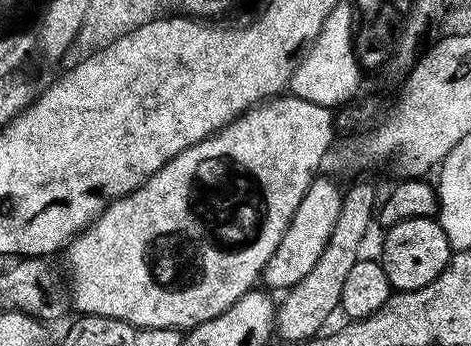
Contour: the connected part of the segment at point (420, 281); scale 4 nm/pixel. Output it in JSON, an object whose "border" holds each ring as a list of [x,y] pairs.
{"border":[[[432,217],[396,223],[387,228],[385,235],[388,236],[384,239],[378,262],[384,268],[389,288],[396,291],[417,291],[430,285],[447,269],[448,261],[454,254],[446,233]]]}

